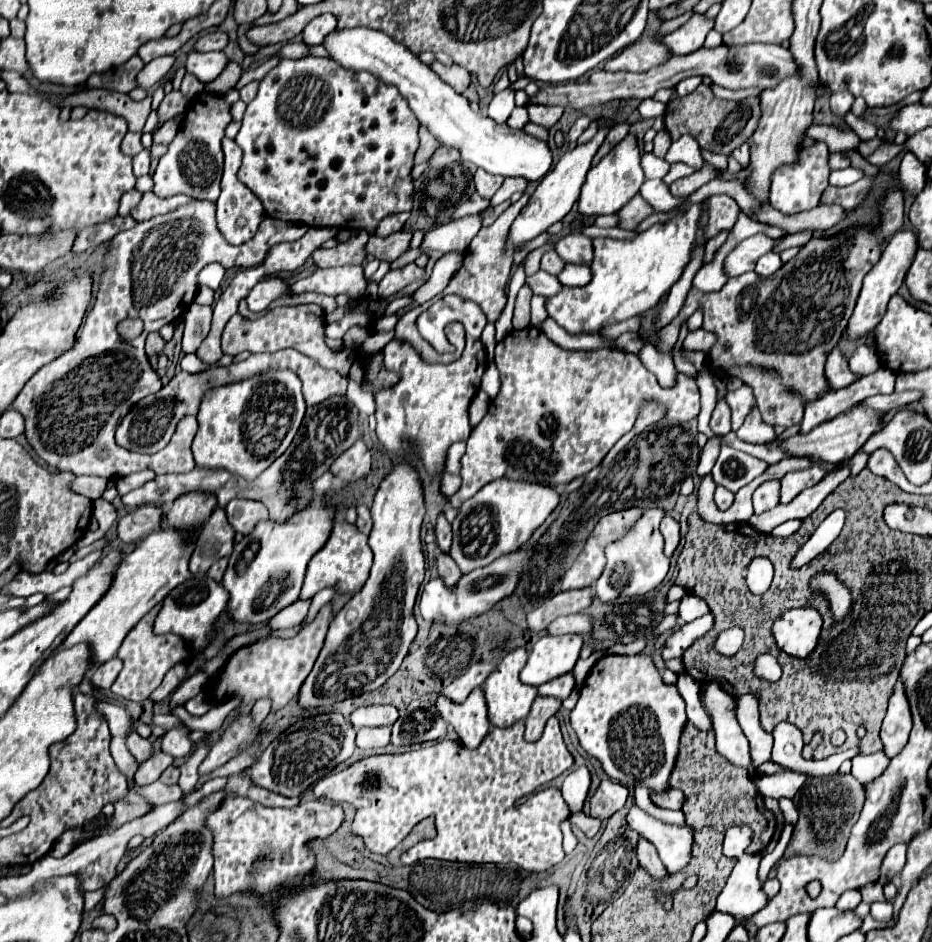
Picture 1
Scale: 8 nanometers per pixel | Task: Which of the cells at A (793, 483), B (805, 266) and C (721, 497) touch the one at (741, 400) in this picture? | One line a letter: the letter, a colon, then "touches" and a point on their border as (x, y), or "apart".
A: apart
B: touches (751, 392)
C: apart

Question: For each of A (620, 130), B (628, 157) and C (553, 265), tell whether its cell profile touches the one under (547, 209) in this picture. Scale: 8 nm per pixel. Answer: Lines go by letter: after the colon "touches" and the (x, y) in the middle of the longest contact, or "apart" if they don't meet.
A: touches (602, 143)
B: touches (583, 183)
C: apart

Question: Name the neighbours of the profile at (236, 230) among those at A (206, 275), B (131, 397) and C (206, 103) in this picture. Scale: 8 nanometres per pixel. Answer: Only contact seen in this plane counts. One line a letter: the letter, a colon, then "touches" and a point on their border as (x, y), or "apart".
A: apart
B: touches (226, 238)
C: touches (223, 152)

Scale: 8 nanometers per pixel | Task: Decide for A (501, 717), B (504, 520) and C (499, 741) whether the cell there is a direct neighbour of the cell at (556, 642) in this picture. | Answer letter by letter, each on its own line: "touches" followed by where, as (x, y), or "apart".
A: touches (522, 669)
B: apart
C: apart

